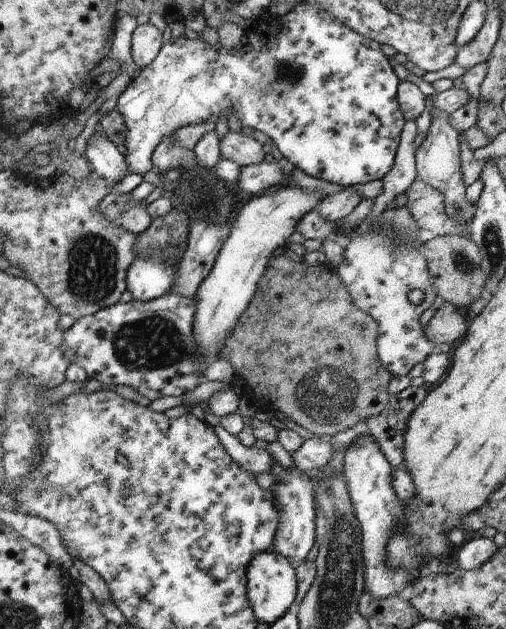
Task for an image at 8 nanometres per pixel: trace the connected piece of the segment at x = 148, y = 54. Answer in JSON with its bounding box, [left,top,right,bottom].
[131,24,162,67]

